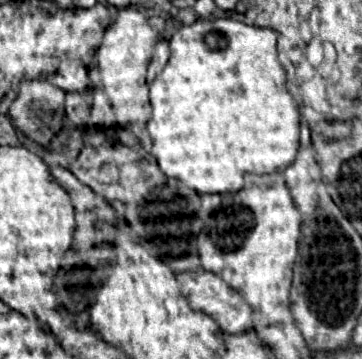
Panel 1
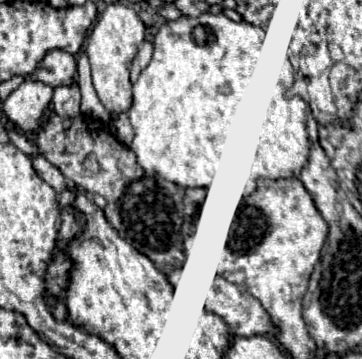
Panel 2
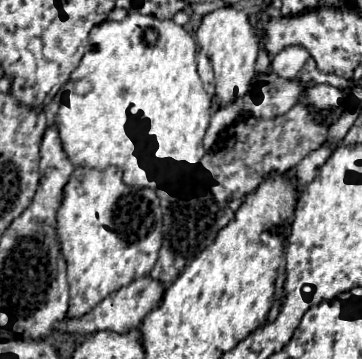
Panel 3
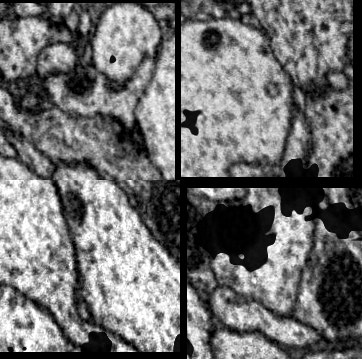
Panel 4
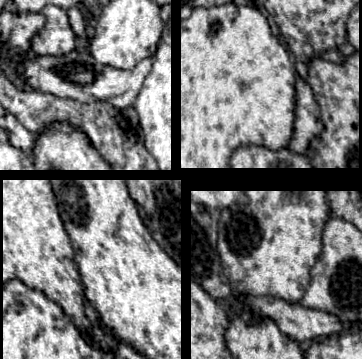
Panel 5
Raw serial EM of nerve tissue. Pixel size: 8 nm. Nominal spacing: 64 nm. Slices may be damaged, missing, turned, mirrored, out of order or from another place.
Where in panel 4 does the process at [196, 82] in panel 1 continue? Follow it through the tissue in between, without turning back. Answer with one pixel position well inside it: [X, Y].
[206, 105]

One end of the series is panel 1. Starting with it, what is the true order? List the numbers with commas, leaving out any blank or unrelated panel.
1, 2, 3, 4, 5

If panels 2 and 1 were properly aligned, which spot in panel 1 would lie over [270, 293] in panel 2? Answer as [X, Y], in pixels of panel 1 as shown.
[258, 289]

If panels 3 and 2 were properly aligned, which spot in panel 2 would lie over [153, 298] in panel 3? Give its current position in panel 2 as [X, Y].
[213, 299]

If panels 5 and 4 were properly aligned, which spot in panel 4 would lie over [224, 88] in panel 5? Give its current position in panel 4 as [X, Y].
[225, 103]

